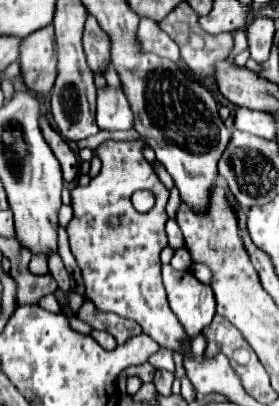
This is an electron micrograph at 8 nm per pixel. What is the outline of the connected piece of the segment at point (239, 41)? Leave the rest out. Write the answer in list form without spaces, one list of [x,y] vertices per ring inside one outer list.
[[[240,29],[237,32],[235,32],[233,38],[234,48],[232,50],[232,53],[228,57],[230,61],[233,61],[236,55],[238,55],[238,53],[241,53],[244,49],[248,48],[248,41],[246,37],[246,32],[244,30]]]

